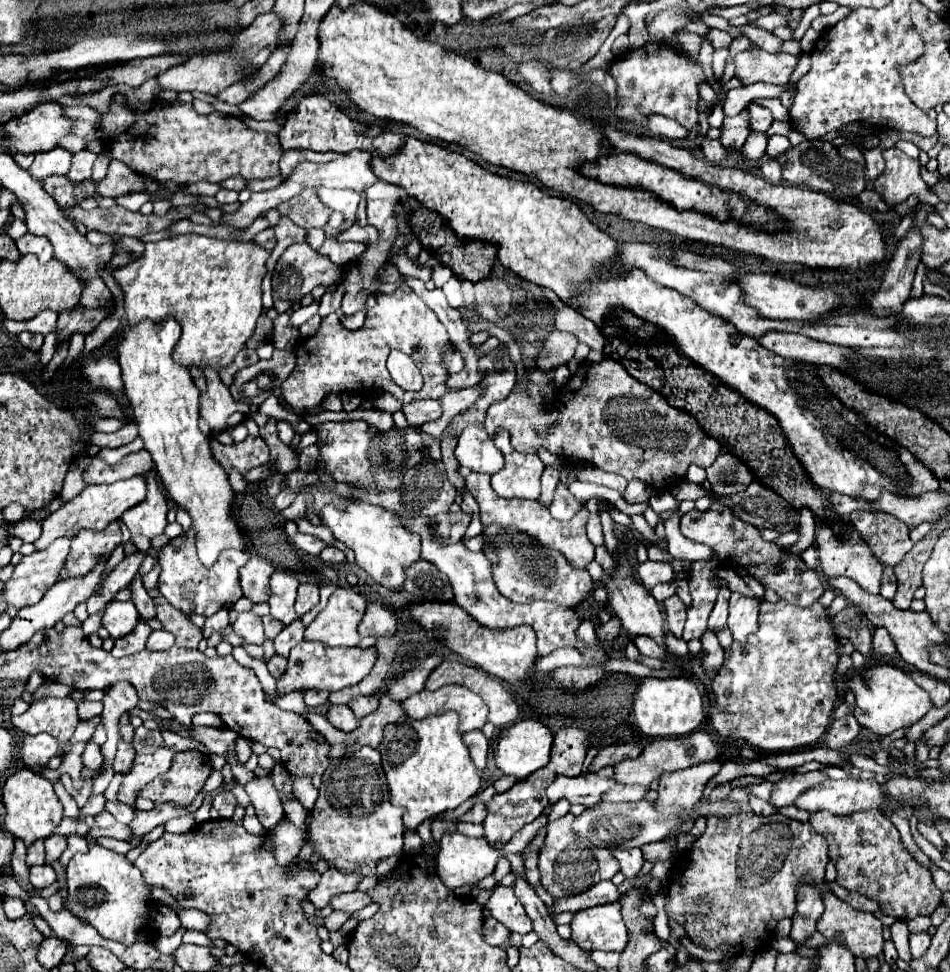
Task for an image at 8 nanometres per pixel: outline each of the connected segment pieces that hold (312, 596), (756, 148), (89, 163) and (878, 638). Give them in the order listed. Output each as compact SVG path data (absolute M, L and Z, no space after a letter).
M303 583L303 585L299 587L297 603L295 603L295 611L297 611L297 615L305 615L305 613L309 613L317 603L319 603L319 587L317 587L317 585Z
M751 131L741 151L749 160L757 161L765 155L768 139L764 132Z
M79 151L73 155L73 163L71 163L71 171L67 173L67 179L73 181L73 183L81 183L85 179L91 177L91 167L93 167L93 161L97 159L95 153L91 151Z
M875 629L875 633L873 633L873 653L877 653L877 655L893 655L895 653L895 643L885 629Z

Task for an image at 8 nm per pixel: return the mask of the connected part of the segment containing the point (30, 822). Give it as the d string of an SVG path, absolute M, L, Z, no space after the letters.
M19 769L15 771L3 785L3 805L7 809L5 815L5 829L23 839L25 845L29 847L31 843L45 839L51 835L51 831L61 823L63 819L63 807L57 799L57 795L53 793L53 785L39 773L31 771L31 769Z

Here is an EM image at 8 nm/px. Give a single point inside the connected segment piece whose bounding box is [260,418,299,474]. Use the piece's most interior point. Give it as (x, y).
(282, 457)

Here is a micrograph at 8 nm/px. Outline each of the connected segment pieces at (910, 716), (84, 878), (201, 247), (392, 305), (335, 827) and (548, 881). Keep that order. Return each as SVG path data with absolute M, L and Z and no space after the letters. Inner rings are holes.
M873 665L863 671L851 673L849 687L855 695L855 719L863 729L873 731L875 735L891 735L897 729L917 723L931 707L927 691L923 691L909 673L891 667L891 665Z
M89 837L89 851L77 853L67 867L67 889L69 889L69 909L75 917L87 919L103 937L119 941L123 945L137 943L139 931L147 925L143 913L147 913L149 885L143 881L141 871L111 849L101 847Z
M177 235L173 239L147 243L145 253L139 261L133 261L127 267L113 271L113 277L123 291L127 325L135 325L137 321L143 321L143 319L157 323L167 317L173 317L181 325L183 333L173 349L173 359L179 361L179 365L183 367L197 365L203 369L203 375L207 379L207 393L201 395L199 409L201 409L201 417L211 425L213 431L223 429L225 419L231 413L235 411L241 411L243 415L249 413L247 403L237 403L231 397L229 387L223 385L223 381L219 379L219 371L235 359L235 355L243 349L247 339L253 335L255 321L263 309L261 281L267 273L265 269L267 259L269 259L269 253L255 243L219 241L205 235Z
M351 267L343 273L345 297L343 297L343 313L351 315L359 309L367 309L365 323L357 331L347 331L337 319L337 313L323 317L317 335L305 339L297 347L297 367L283 381L281 397L293 409L307 409L319 405L329 393L345 393L345 391L363 391L365 399L371 399L379 389L389 391L395 399L409 403L413 399L439 399L449 387L445 385L447 371L441 365L443 353L441 347L449 341L445 325L437 319L437 315L423 303L423 299L409 287L397 287L393 293L377 295L377 305L367 306L367 297L375 295L375 283L371 289L361 291L361 273L359 267ZM397 349L407 353L423 375L423 393L403 391L391 379L385 361L389 353Z
M363 747L333 759L323 773L319 799L313 807L313 819L307 829L307 841L329 867L359 877L375 875L379 859L403 853L405 827L401 815L403 807L393 807L389 803L389 789L379 751Z
M565 815L557 821L551 821L547 825L547 839L545 845L539 851L539 873L541 873L541 885L553 895L575 895L581 891L587 891L591 885L611 879L619 871L619 863L605 847L595 847L593 843L587 843L587 839L577 837L571 831L573 815Z

